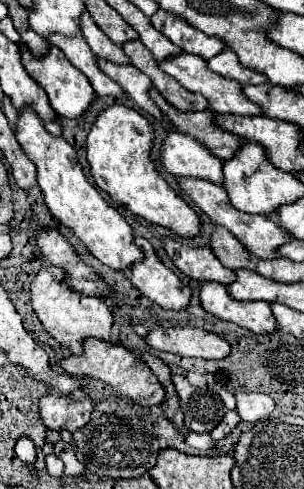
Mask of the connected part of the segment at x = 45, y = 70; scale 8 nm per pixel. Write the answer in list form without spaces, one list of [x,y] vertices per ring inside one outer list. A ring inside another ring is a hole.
[[[19,43],[19,49],[23,53],[23,65],[25,69],[29,71],[29,75],[45,89],[49,101],[51,101],[51,107],[53,111],[59,115],[59,117],[69,117],[69,119],[75,119],[79,117],[87,107],[89,103],[93,101],[95,97],[95,91],[89,87],[89,81],[85,79],[85,75],[81,75],[63,55],[57,47],[51,47],[47,55],[43,57],[37,57],[29,51],[29,47],[25,43]]]

